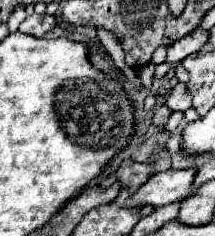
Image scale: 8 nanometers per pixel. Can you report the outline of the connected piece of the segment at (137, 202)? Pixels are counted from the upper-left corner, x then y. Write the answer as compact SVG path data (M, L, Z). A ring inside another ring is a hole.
M191 167L155 173L135 191L131 191L129 187L123 187L113 203L117 203L119 207L127 207L127 209L145 207L145 205L151 205L157 209L157 207L181 201L191 195L193 175L195 171L191 171Z

